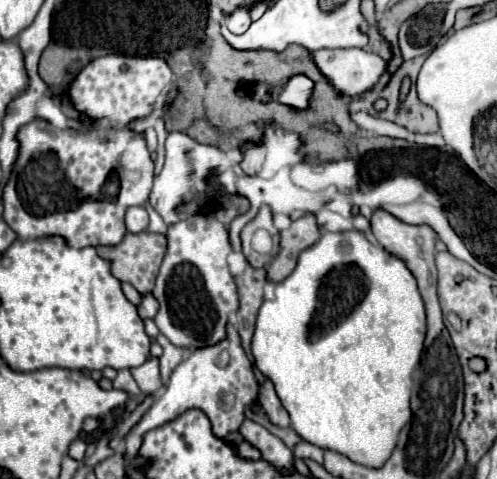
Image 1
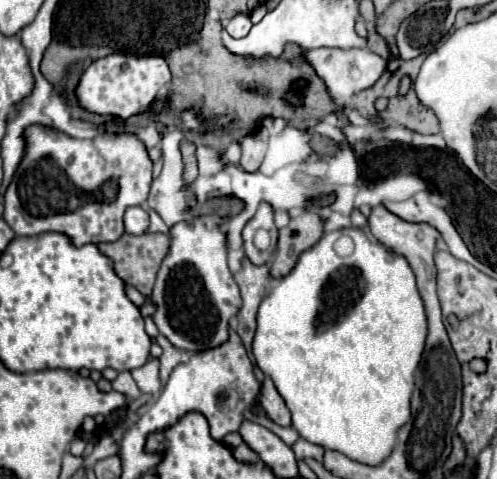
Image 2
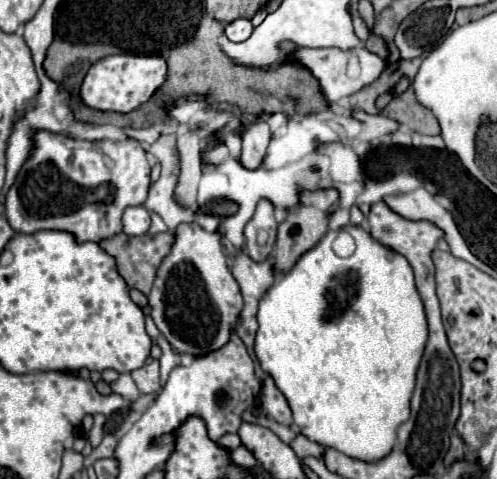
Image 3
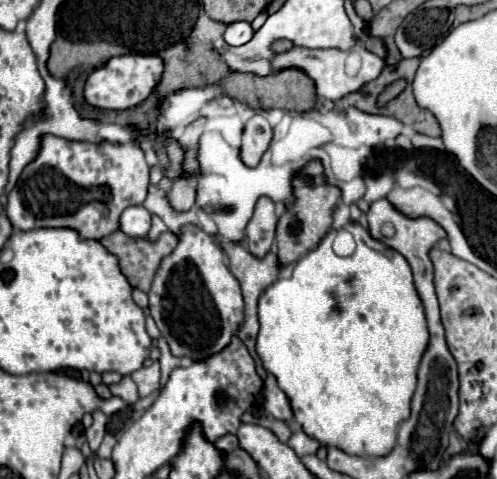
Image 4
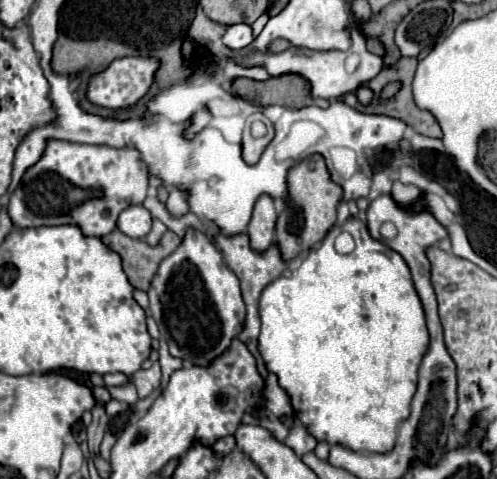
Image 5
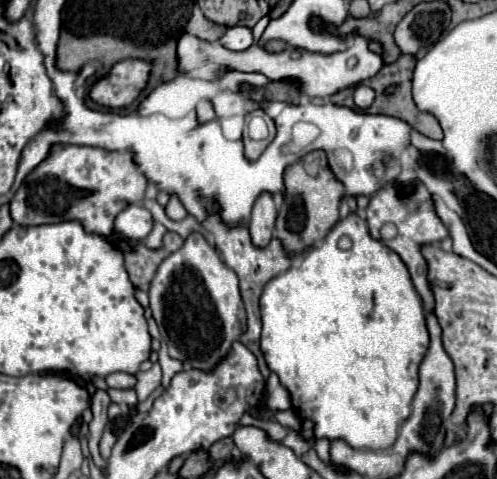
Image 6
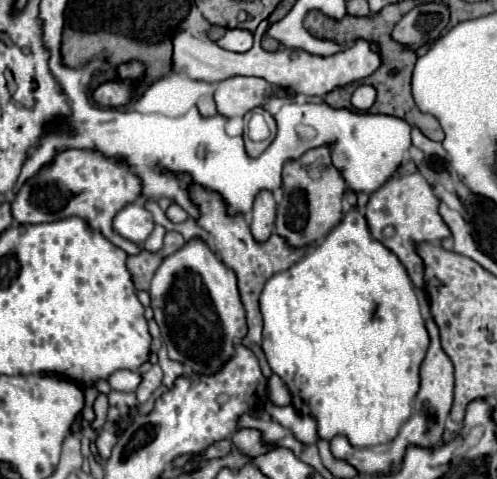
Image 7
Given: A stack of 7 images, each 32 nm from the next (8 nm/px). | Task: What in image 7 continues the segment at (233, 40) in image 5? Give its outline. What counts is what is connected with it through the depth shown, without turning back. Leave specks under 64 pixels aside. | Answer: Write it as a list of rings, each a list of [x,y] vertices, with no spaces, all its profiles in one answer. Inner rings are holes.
[[[226,30],[226,34],[216,44],[230,52],[248,52],[252,48],[252,42],[254,40],[248,30]]]

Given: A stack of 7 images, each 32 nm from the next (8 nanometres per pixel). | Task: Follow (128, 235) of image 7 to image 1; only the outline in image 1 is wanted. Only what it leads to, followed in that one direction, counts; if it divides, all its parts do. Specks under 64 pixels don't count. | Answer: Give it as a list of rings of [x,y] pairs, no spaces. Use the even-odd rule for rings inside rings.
[[[142,206],[128,208],[126,212],[126,230],[132,234],[144,232],[148,228],[148,212]]]

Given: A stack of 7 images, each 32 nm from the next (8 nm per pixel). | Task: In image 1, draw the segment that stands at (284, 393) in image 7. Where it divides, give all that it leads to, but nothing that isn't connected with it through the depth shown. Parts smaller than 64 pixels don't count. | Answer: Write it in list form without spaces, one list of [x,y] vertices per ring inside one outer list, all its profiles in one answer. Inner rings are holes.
[[[266,380],[262,386],[260,386],[260,396],[258,396],[258,402],[262,404],[264,412],[268,414],[270,422],[276,424],[276,426],[282,426],[282,428],[288,428],[290,426],[290,416],[286,412],[286,408],[282,406],[276,390],[274,390],[274,384],[270,380]]]

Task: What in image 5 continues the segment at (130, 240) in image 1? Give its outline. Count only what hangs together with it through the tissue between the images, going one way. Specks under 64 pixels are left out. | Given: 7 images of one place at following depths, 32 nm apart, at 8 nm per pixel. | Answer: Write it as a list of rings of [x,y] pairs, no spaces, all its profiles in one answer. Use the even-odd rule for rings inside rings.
[[[114,230],[112,234],[102,238],[104,244],[108,244],[114,252],[118,252],[122,256],[122,264],[124,264],[124,272],[130,278],[130,284],[138,290],[148,290],[150,282],[158,270],[158,264],[172,254],[182,238],[176,236],[174,232],[166,232],[160,240],[158,246],[148,246],[144,240],[134,240],[124,236],[120,230]]]

